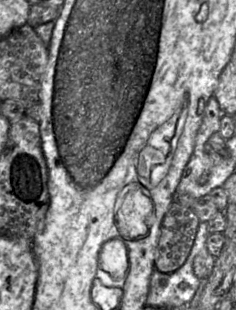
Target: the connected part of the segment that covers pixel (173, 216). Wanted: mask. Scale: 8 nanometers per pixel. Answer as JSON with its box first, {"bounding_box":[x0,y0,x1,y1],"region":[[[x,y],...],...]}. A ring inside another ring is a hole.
{"bounding_box":[155,201,199,273],"region":[[[173,201],[160,228],[155,268],[161,273],[172,273],[187,259],[193,246],[199,220],[191,208]]]}

